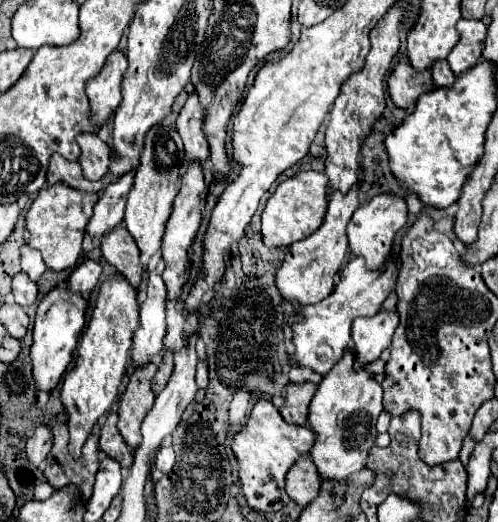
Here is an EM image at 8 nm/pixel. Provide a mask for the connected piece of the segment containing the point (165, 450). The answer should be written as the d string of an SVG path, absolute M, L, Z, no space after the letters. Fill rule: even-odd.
M164 444L156 452L156 470L160 470L162 474L168 474L172 470L172 466L174 466L174 450L172 450L172 446Z

